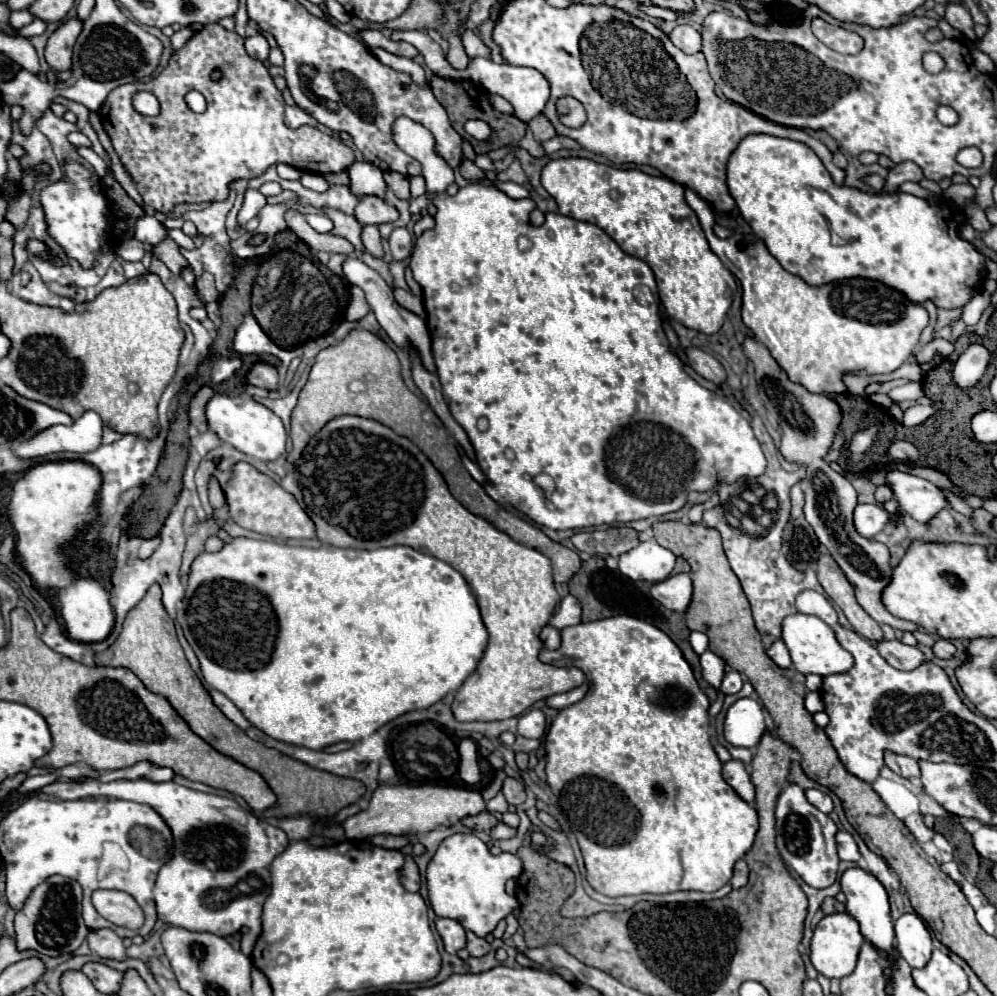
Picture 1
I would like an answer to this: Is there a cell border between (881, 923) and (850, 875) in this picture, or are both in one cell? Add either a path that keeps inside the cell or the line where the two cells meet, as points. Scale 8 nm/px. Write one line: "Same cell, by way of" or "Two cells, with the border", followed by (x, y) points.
Same cell, by way of (873, 902)

